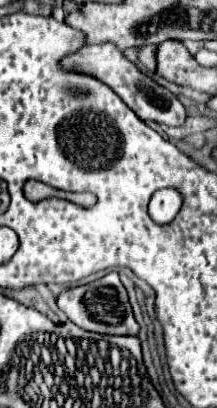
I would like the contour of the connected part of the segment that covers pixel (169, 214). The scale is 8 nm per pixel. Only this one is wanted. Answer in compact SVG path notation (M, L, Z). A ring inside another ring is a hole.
M176 188L156 190L148 204L150 218L158 224L172 222L176 218L176 214L180 212L180 208L182 208L182 194Z

